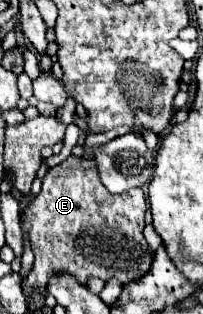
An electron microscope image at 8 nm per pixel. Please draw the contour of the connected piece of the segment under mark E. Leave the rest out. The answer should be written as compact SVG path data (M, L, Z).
M69 155L61 165L49 169L43 177L41 193L23 213L35 253L33 269L23 281L25 295L29 297L35 289L45 293L47 279L57 275L57 271L69 271L83 283L91 277L103 281L115 277L121 285L141 279L151 267L151 257L155 257L143 237L145 209L143 189L137 187L121 195L111 195L103 187L91 159Z

